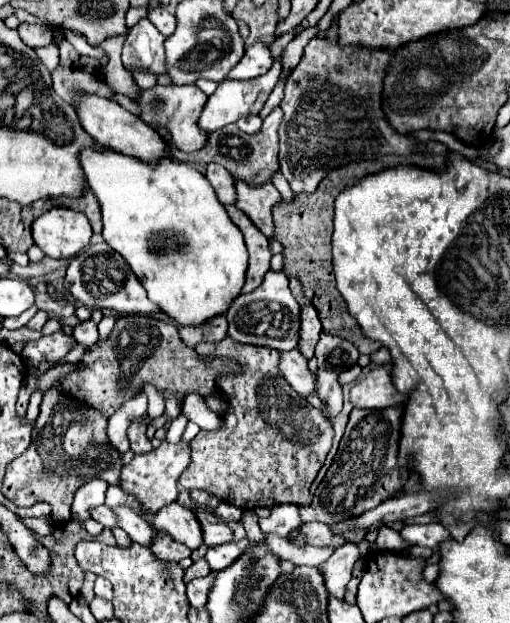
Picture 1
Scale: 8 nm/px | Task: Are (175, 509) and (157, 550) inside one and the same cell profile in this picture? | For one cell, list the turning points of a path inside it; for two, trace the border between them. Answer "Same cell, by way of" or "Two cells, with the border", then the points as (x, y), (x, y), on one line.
Two cells, with the border (153, 529), (165, 530), (167, 535), (172, 536), (176, 542), (185, 544), (185, 547), (193, 551)

